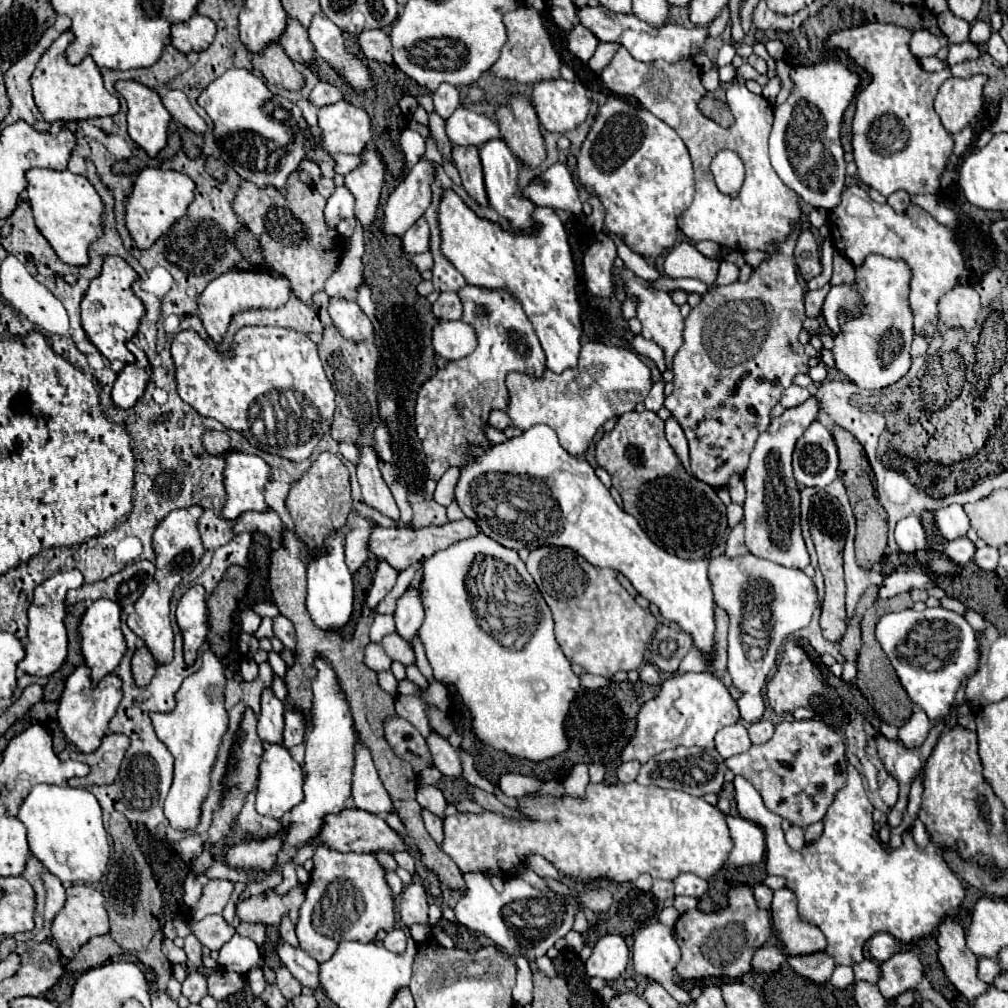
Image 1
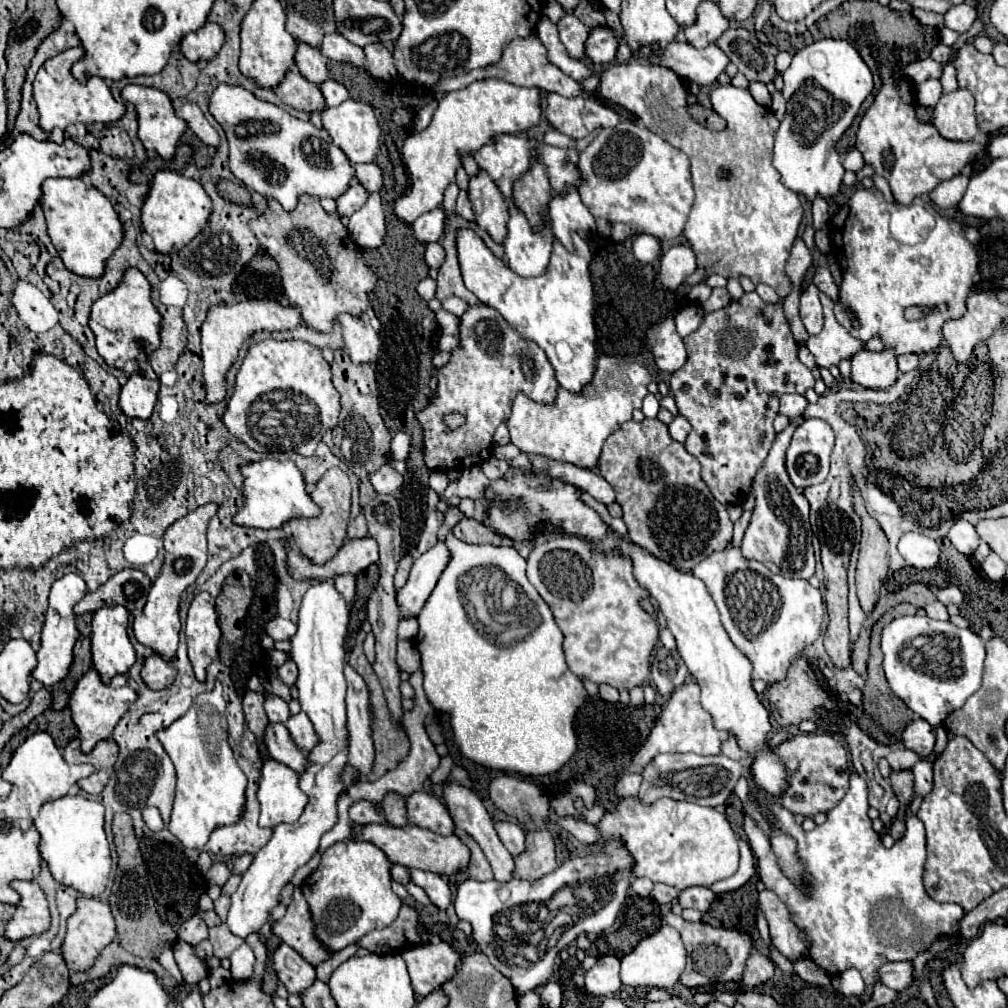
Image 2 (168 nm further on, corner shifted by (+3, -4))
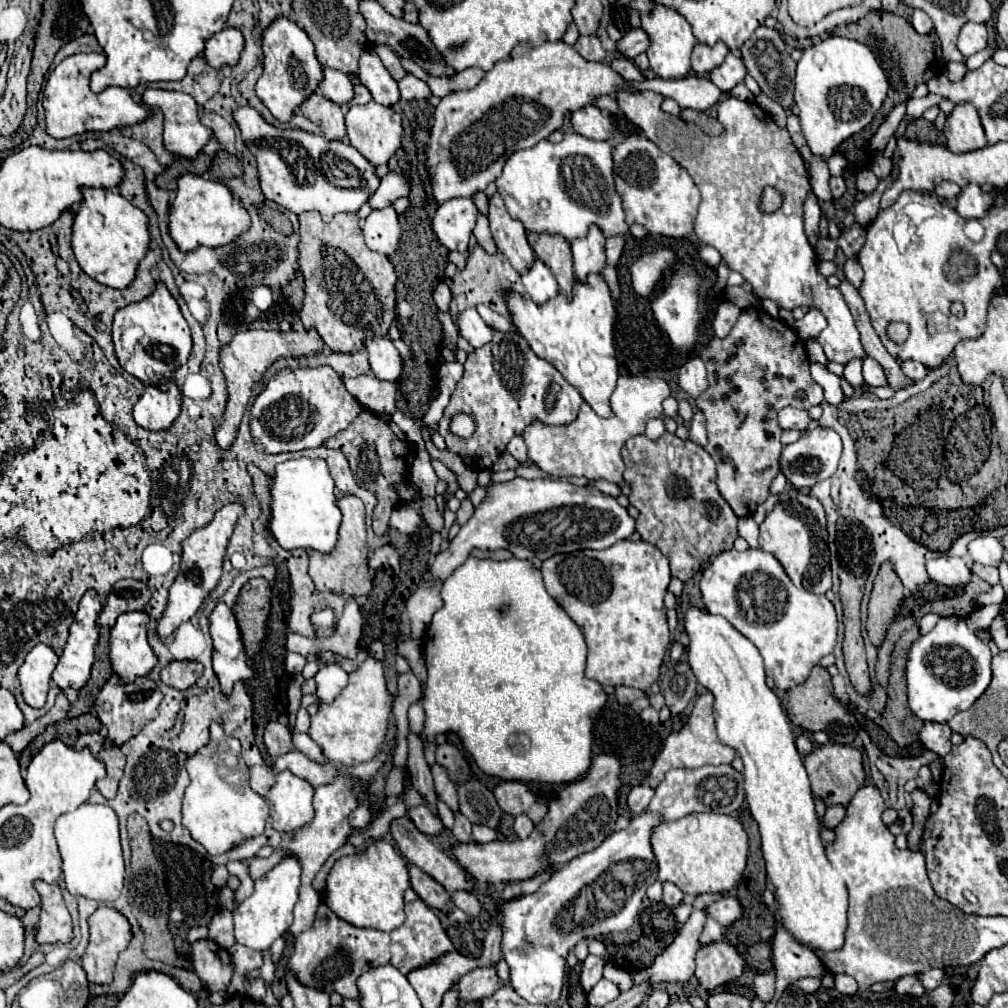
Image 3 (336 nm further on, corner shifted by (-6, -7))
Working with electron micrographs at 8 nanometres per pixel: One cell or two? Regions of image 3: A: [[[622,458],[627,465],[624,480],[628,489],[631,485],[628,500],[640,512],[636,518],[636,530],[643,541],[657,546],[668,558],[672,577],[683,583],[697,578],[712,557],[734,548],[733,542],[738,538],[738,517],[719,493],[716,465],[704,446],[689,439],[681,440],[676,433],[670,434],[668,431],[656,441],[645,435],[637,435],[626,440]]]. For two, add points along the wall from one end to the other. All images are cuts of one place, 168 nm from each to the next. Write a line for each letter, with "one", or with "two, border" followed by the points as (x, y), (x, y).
A: one

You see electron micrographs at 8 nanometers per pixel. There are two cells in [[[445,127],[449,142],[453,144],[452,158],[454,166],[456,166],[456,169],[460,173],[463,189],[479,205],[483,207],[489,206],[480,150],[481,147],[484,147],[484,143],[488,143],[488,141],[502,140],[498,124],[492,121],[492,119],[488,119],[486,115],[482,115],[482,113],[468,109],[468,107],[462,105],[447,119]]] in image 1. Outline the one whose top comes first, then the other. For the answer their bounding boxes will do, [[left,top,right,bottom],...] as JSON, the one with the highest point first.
[[445,105,502,150],[452,146,489,207]]

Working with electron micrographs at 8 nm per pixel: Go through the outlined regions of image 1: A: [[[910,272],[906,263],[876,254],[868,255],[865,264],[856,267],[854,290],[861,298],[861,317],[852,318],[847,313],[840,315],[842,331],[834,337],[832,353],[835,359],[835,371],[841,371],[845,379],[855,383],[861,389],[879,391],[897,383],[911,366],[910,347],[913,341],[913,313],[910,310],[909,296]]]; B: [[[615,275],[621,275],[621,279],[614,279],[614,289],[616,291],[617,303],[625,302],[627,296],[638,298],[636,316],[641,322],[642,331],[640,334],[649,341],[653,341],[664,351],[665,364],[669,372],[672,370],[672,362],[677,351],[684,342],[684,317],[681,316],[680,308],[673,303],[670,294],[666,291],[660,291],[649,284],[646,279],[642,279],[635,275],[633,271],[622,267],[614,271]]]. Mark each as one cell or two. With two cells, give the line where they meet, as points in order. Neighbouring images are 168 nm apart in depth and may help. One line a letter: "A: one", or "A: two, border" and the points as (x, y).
A: one
B: one

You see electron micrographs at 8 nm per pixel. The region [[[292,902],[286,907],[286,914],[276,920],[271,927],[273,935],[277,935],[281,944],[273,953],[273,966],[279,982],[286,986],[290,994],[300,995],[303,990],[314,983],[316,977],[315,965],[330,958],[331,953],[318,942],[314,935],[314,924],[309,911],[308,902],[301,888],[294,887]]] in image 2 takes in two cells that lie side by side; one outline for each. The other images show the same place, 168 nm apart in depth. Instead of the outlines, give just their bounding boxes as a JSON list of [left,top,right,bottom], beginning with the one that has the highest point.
[[271,887,331,966],[273,942,317,996]]

